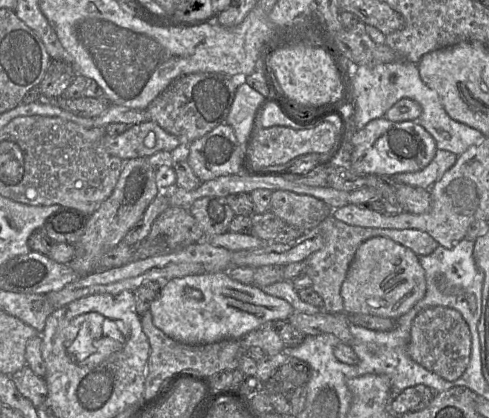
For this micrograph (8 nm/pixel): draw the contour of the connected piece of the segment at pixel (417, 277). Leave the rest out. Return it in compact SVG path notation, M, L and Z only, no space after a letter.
M376 236L358 247L341 286L341 297L346 314L361 313L396 320L425 296L426 288L419 256L388 237Z

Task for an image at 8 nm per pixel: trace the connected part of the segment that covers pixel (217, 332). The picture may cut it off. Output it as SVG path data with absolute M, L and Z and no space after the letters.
M228 271L188 275L173 278L162 284L159 295L150 306L153 324L164 334L183 344L209 344L225 339L238 339L242 335L256 331L268 321L288 320L294 312L284 299L265 293L254 284L243 284L232 279Z

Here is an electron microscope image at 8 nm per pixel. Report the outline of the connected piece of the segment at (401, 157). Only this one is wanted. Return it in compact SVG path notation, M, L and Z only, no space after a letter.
M385 117L371 120L352 136L349 167L357 174L393 175L425 168L434 158L436 141L418 121L392 122Z

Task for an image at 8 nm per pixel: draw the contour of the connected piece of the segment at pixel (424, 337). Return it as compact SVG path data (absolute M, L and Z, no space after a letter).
M443 306L421 310L413 319L407 354L425 369L441 378L454 381L466 370L471 356L471 333L459 311Z

